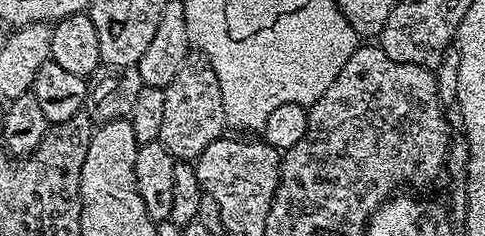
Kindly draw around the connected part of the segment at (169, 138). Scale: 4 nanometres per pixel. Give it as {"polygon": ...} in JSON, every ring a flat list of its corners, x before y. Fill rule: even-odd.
{"polygon":[[190,57,164,90,164,117,160,121,158,142,168,149,168,153,172,153,176,161,198,159,212,141,223,138,225,131,222,130,228,127,216,73,206,58]]}

